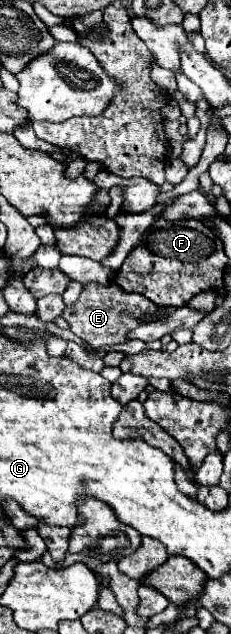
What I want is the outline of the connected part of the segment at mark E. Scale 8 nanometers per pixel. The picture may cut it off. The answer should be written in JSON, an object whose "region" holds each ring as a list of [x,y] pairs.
{"region":[[[85,284],[79,300],[71,308],[65,308],[63,318],[69,322],[75,336],[83,338],[93,348],[101,348],[127,342],[127,332],[131,332],[131,328],[137,328],[139,324],[147,324],[157,308],[159,306],[151,304],[145,296],[123,292],[123,288],[119,286]]]}

